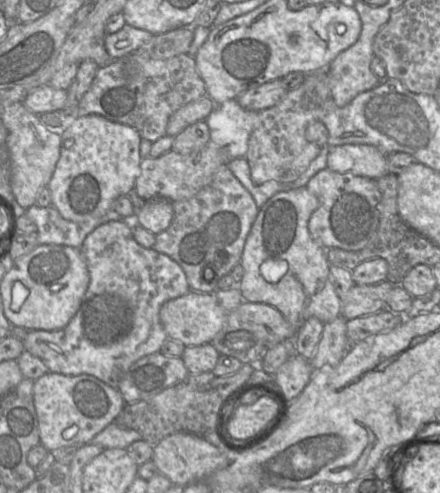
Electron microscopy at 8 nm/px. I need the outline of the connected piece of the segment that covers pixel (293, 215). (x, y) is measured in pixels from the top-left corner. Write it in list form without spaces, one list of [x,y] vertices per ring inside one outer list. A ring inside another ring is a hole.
[[[306,187],[278,192],[259,209],[258,215],[245,241],[240,263],[244,269],[240,283],[236,284],[243,301],[264,303],[275,307],[298,331],[310,317],[328,323],[341,316],[342,305],[330,280],[327,250],[310,235],[308,221],[319,207],[318,198]]]

